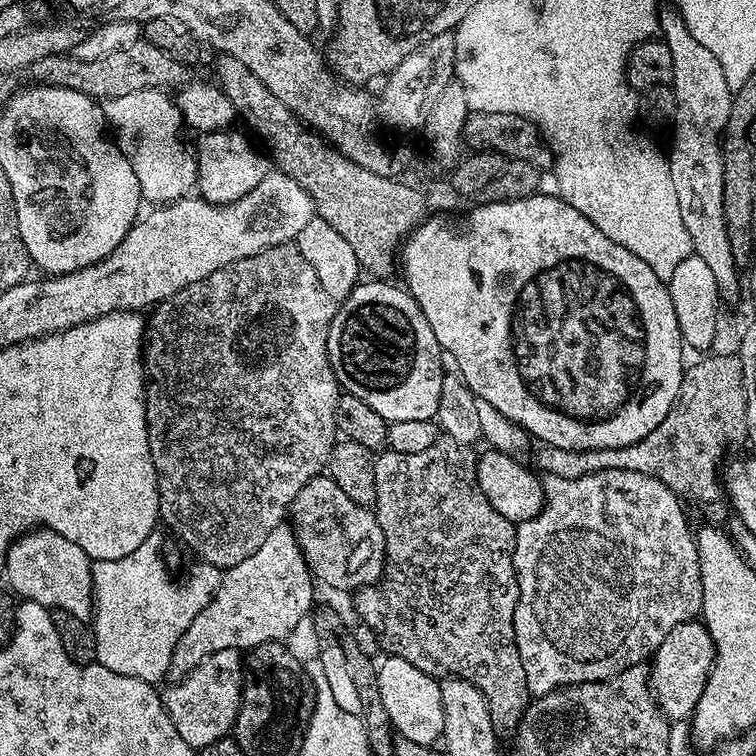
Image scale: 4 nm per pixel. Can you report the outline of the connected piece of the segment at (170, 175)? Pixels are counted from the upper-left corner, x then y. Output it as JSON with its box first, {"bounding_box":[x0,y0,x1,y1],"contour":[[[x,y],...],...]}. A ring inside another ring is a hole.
{"bounding_box":[102,88,198,205],"contour":[[[159,88],[137,90],[125,97],[105,99],[102,107],[114,143],[134,166],[140,195],[149,205],[171,204],[197,187],[198,164],[180,141],[182,119],[179,107],[167,91]]]}

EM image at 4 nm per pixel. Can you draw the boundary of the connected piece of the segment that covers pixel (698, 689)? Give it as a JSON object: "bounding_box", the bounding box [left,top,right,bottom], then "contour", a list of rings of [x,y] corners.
{"bounding_box":[650,626,716,722],"contour":[[[703,626],[691,628],[687,629],[689,632],[684,640],[684,648],[671,648],[671,643],[665,642],[658,646],[650,664],[652,694],[656,697],[661,712],[672,722],[687,721],[695,712],[698,698],[702,698],[702,690],[712,672],[712,664],[716,661],[716,648],[712,644],[708,629]]]}

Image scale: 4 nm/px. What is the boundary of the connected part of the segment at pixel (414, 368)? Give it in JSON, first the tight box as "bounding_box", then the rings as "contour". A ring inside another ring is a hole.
{"bounding_box":[328,278,446,422],"contour":[[[368,278],[356,285],[355,290],[337,307],[328,335],[328,357],[336,380],[347,395],[362,398],[366,406],[378,410],[389,422],[418,422],[431,420],[442,398],[442,382],[446,375],[445,357],[426,314],[418,302],[403,287],[395,288],[384,278]]]}

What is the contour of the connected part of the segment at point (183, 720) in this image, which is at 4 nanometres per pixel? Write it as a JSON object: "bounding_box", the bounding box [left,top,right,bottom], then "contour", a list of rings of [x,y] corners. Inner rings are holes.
{"bounding_box":[163,654,245,750],"contour":[[[221,654],[209,657],[202,667],[196,667],[189,676],[168,686],[172,688],[163,689],[164,709],[170,714],[170,722],[174,722],[178,734],[182,734],[182,740],[199,750],[225,739],[235,729],[240,701],[244,699],[245,679],[241,657]]]}

